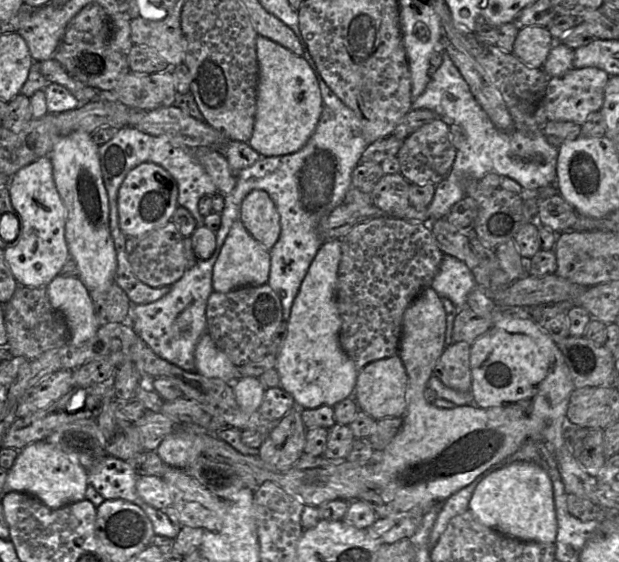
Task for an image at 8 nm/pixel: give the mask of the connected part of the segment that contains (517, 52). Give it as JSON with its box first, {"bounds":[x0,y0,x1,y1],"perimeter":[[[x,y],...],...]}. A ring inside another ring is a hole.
{"bounds":[512,26,555,68],"perimeter":[[[527,26],[518,31],[512,53],[525,65],[542,68],[555,42],[547,27]]]}

